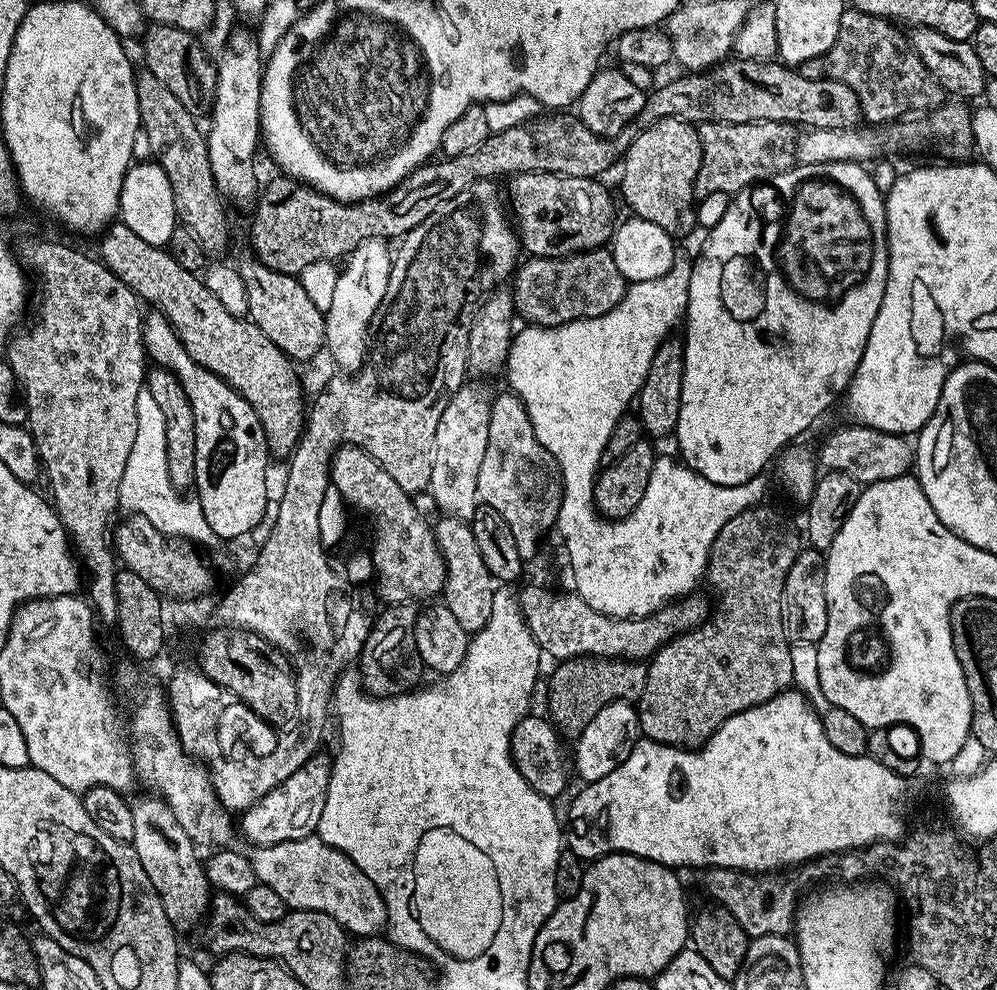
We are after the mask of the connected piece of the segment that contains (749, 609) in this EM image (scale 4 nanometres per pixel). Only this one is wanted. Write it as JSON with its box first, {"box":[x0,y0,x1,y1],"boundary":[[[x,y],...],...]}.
{"box":[638,502,802,746],"boundary":[[[761,502],[754,508],[742,510],[742,514],[734,514],[734,518],[730,518],[730,522],[726,522],[726,526],[722,526],[722,530],[718,530],[718,538],[714,538],[714,546],[710,550],[706,580],[707,583],[712,583],[713,590],[720,595],[720,601],[714,604],[708,619],[699,628],[692,628],[688,632],[682,632],[680,635],[675,636],[673,640],[667,640],[657,652],[652,653],[647,661],[646,690],[642,690],[638,701],[640,730],[645,737],[673,746],[699,746],[705,740],[709,740],[720,729],[722,722],[726,722],[726,718],[730,718],[747,708],[765,704],[770,698],[774,698],[780,692],[787,692],[793,687],[791,648],[793,645],[790,643],[790,633],[786,627],[786,617],[784,615],[784,583],[790,566],[794,566],[794,558],[802,551],[802,536],[801,533],[799,536],[788,525],[788,520],[782,513],[775,512],[774,509],[767,508],[766,505],[767,503]]]}

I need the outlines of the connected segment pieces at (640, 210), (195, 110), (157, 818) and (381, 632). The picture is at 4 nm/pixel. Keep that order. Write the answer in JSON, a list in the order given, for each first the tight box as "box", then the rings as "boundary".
[{"box":[620,120,702,224],"boundary":[[[660,120],[651,124],[649,128],[637,131],[627,152],[623,153],[624,177],[620,180],[620,190],[624,200],[633,208],[635,215],[642,220],[649,220],[655,224],[664,224],[664,188],[674,199],[680,200],[684,196],[684,188],[691,189],[696,183],[696,175],[702,166],[702,142],[697,125],[688,124],[685,120]]]},{"box":[143,24,216,117],"boundary":[[[152,24],[143,33],[143,40],[144,60],[148,63],[145,64],[146,71],[161,80],[193,116],[207,117],[216,93],[216,60],[209,55],[203,43],[193,33],[165,24]]]},{"box":[130,794,210,928],"boundary":[[[144,794],[141,800],[131,801],[134,814],[134,838],[130,842],[132,849],[138,854],[138,862],[142,862],[142,870],[146,870],[146,878],[150,878],[150,886],[154,886],[160,895],[162,910],[166,910],[166,918],[173,926],[188,928],[205,919],[206,909],[210,904],[210,885],[205,865],[196,857],[197,845],[182,830],[178,818],[170,810],[170,806],[155,794]]]},{"box":[358,602,426,696],"boundary":[[[405,602],[389,604],[383,610],[380,617],[375,617],[358,657],[358,675],[364,691],[370,696],[402,696],[413,691],[421,683],[420,675],[426,672],[416,645],[418,608],[415,603]]]}]

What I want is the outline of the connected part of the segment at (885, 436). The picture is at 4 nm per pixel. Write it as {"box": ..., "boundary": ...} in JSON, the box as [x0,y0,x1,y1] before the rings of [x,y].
{"box":[818,426,914,486],"boundary":[[[863,426],[851,427],[838,429],[821,446],[818,460],[827,471],[850,474],[862,486],[906,476],[913,471],[914,448],[905,437]]]}

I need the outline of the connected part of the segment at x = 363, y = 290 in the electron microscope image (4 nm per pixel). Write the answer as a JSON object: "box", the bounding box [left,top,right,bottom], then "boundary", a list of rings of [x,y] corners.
{"box":[324,240,393,374],"boundary":[[[367,240],[362,242],[347,257],[343,265],[338,286],[334,286],[334,299],[330,310],[324,317],[324,338],[326,352],[336,359],[337,369],[352,374],[360,369],[368,355],[370,347],[370,329],[376,319],[376,311],[380,309],[382,298],[386,294],[388,279],[392,273],[393,253],[388,252],[389,241]]]}

